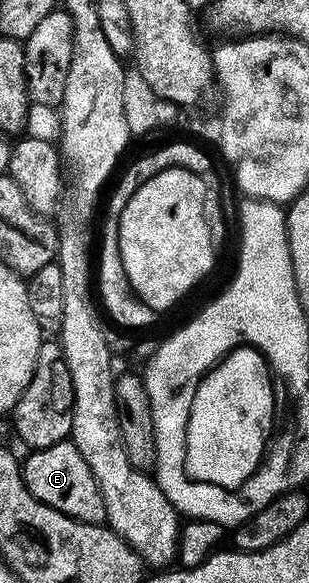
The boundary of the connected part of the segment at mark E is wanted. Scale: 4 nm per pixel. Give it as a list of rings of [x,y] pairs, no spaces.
[[[73,441],[61,443],[52,449],[35,451],[29,457],[31,459],[24,463],[26,484],[38,501],[81,523],[106,523],[104,493],[100,493],[100,485],[88,461],[84,461]]]

